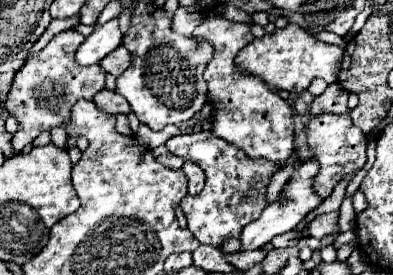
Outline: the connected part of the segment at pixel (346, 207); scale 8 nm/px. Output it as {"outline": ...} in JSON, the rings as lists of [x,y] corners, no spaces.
{"outline":[[[346,196],[346,198],[344,198],[340,210],[342,210],[340,228],[342,228],[342,232],[346,232],[346,230],[350,230],[350,228],[354,226],[354,218],[356,218],[356,214],[354,214],[354,210],[352,210],[352,197]]]}

